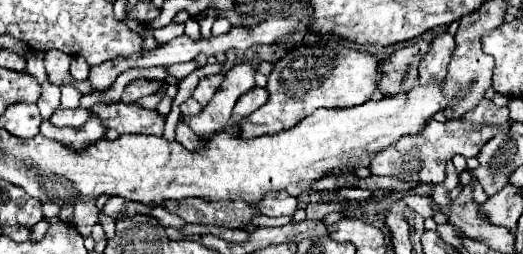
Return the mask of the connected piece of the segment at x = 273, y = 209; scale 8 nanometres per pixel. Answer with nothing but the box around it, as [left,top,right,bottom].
[258,191,298,217]

